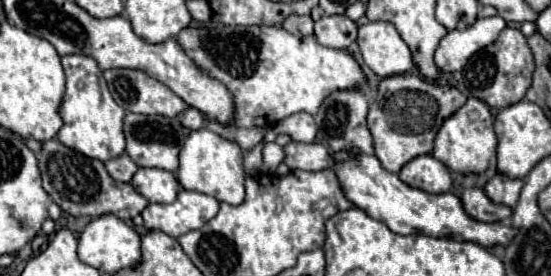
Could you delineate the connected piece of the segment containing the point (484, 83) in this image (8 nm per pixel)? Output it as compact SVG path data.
M505 27L497 41L477 51L467 61L467 65L463 67L463 83L473 97L481 99L489 107L505 109L525 97L527 89L531 87L533 69L535 69L535 63L533 63L533 55L527 45L527 39L519 29Z

